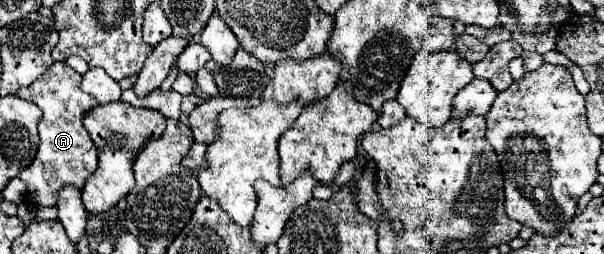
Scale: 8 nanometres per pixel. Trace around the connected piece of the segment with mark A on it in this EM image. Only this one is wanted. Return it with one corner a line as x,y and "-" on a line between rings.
56,61
50,65
50,69
34,81
30,87
20,89
18,97
38,105
44,113
38,131
40,131
40,145
36,151
36,157
32,165
28,165
18,177
26,185
26,197
28,203
34,207
54,207
60,187
74,185
82,189
84,181
94,173
96,169
96,145
92,143
88,131
82,125
82,117
98,105
94,97
84,93
80,89
82,75
76,73
72,67
68,67
64,61

